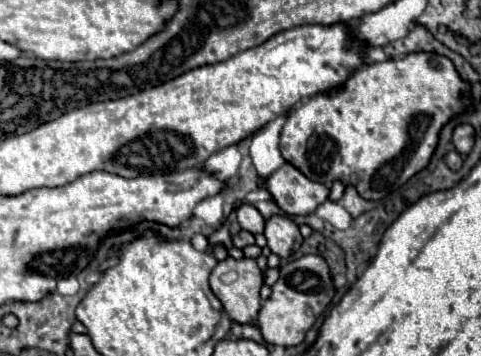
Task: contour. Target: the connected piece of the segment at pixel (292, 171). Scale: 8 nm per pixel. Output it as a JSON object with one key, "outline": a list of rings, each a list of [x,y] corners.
{"outline":[[[283,163],[269,177],[261,179],[261,187],[267,189],[279,209],[289,215],[309,215],[329,197],[329,189],[323,183],[307,179],[291,163]]]}

